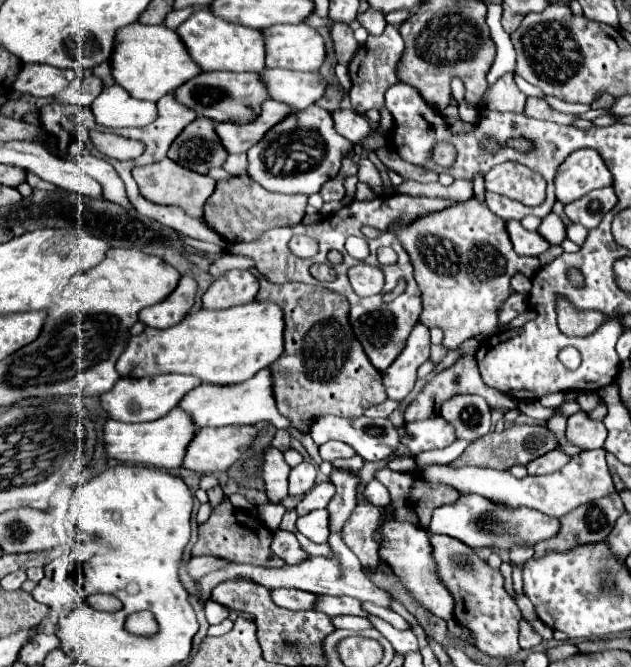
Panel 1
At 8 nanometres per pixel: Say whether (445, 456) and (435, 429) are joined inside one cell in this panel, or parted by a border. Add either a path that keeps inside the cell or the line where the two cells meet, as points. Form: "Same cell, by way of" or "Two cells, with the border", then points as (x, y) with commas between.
Two cells, with the border (415, 455), (418, 455), (426, 451), (444, 449), (445, 447), (452, 445), (452, 443), (454, 443), (459, 438)

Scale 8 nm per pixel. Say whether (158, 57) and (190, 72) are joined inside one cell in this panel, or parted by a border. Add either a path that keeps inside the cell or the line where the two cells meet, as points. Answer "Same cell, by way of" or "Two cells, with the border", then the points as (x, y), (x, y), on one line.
Same cell, by way of (174, 65)

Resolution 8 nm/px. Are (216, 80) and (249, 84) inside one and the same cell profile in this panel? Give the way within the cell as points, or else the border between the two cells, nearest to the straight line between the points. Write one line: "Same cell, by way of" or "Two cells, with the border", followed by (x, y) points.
Same cell, by way of (250, 87)

